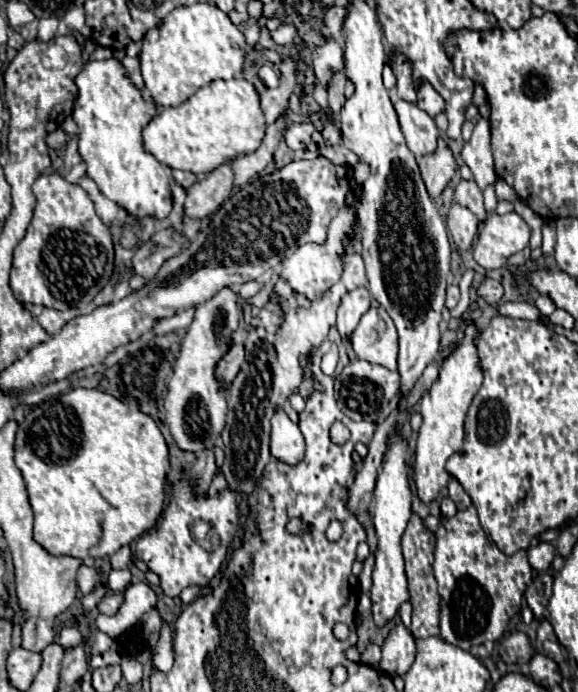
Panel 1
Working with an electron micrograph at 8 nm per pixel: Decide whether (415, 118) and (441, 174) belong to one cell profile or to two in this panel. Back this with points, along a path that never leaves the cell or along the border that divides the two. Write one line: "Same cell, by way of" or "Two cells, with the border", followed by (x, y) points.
Two cells, with the border (417, 159), (420, 159), (422, 156), (428, 154), (434, 154), (438, 147), (438, 140), (442, 136)

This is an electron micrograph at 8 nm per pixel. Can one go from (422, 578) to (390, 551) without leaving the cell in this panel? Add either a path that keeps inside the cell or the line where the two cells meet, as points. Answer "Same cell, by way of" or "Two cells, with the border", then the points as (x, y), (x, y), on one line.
Two cells, with the border (410, 601), (405, 560), (401, 551), (401, 539), (413, 514)

